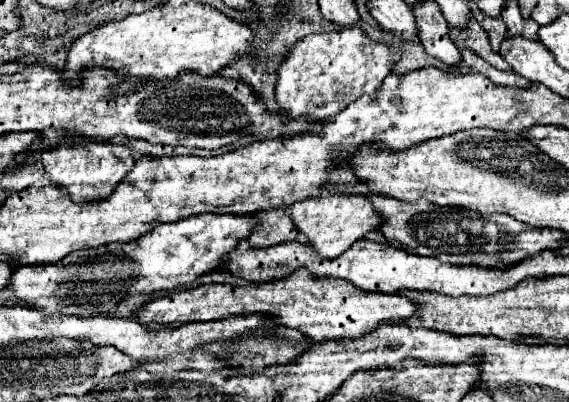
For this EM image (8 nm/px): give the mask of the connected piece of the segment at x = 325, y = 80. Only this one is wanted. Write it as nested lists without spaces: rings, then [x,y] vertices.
[[[358,27],[342,29],[338,33],[332,31],[306,35],[286,53],[276,71],[274,95],[280,107],[280,115],[308,117],[318,121],[330,119],[362,95],[376,97],[376,89],[380,89],[384,77],[398,59],[398,51],[368,39]]]

